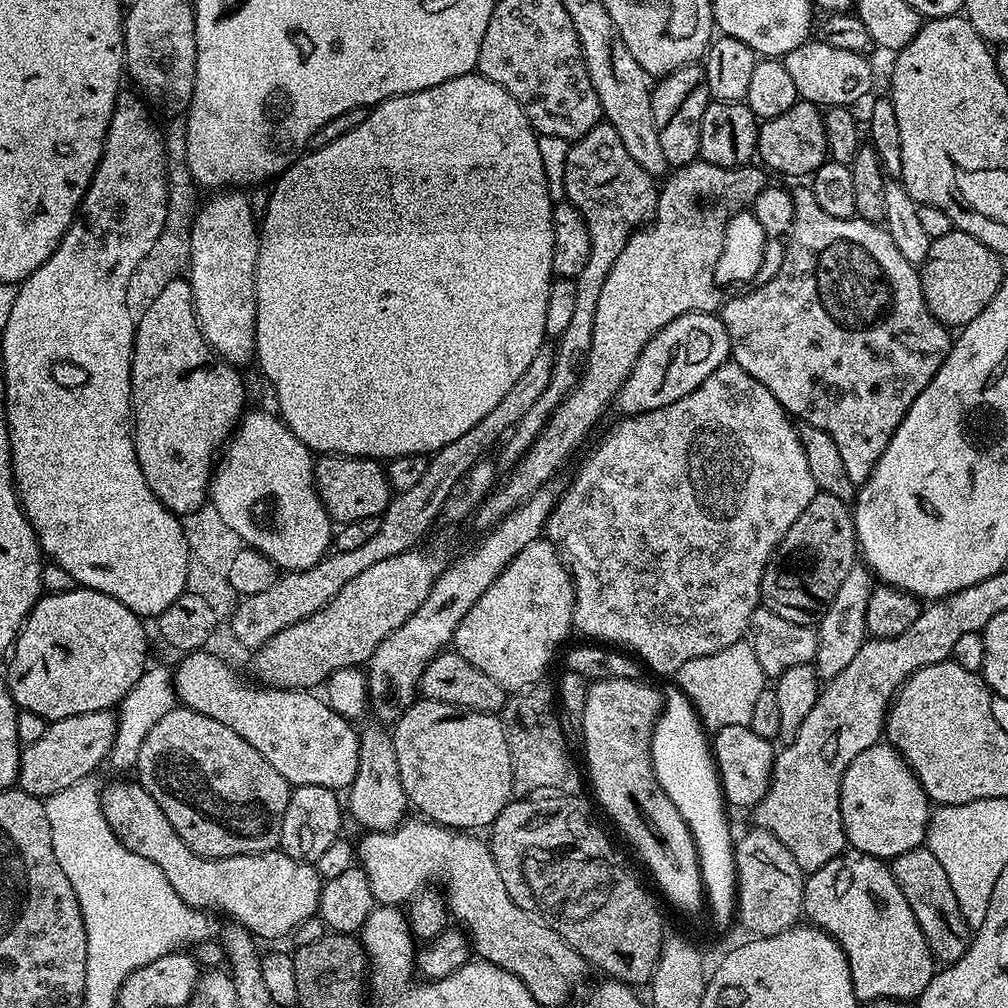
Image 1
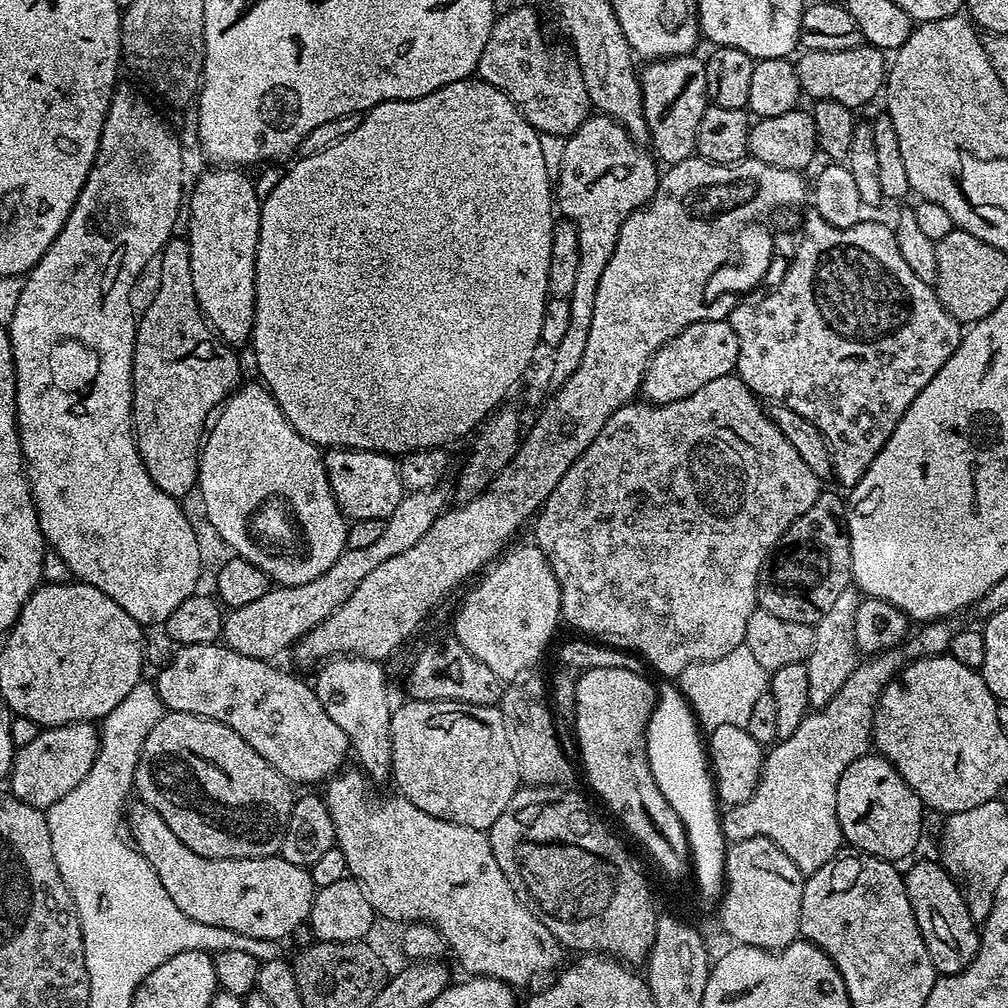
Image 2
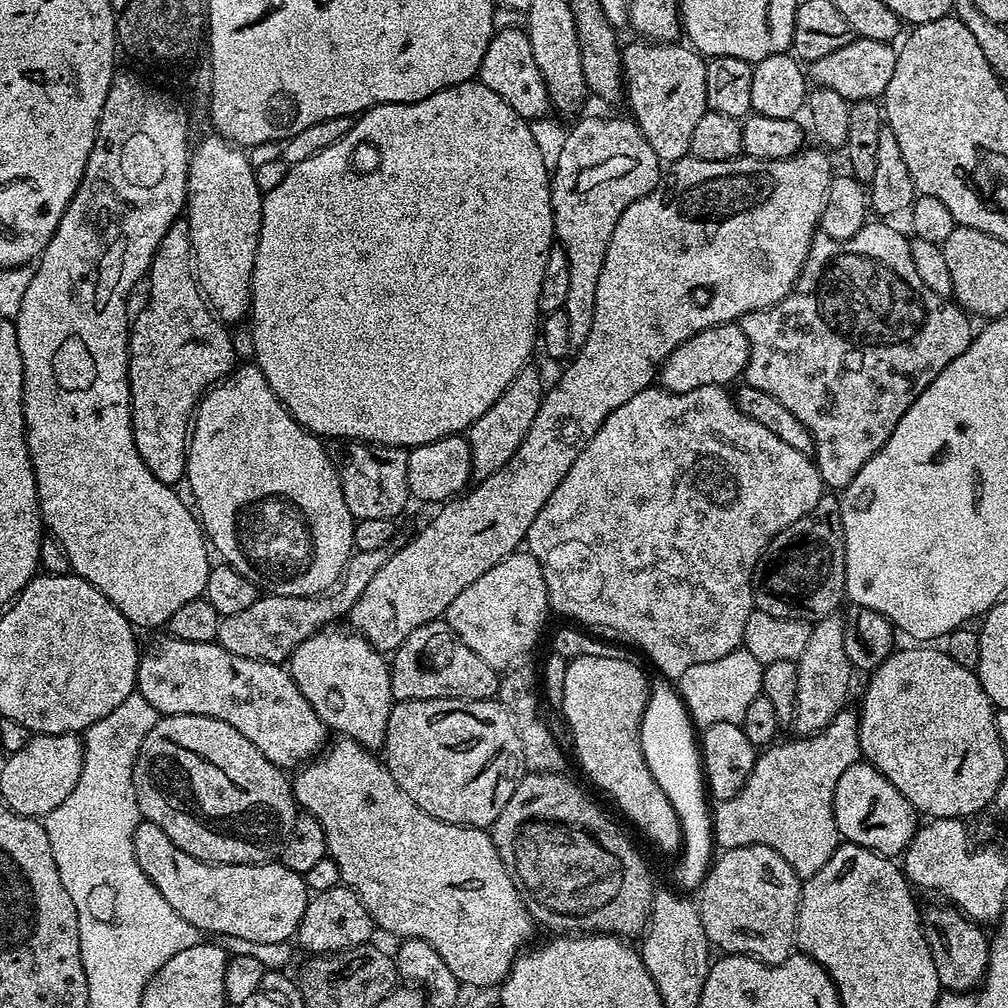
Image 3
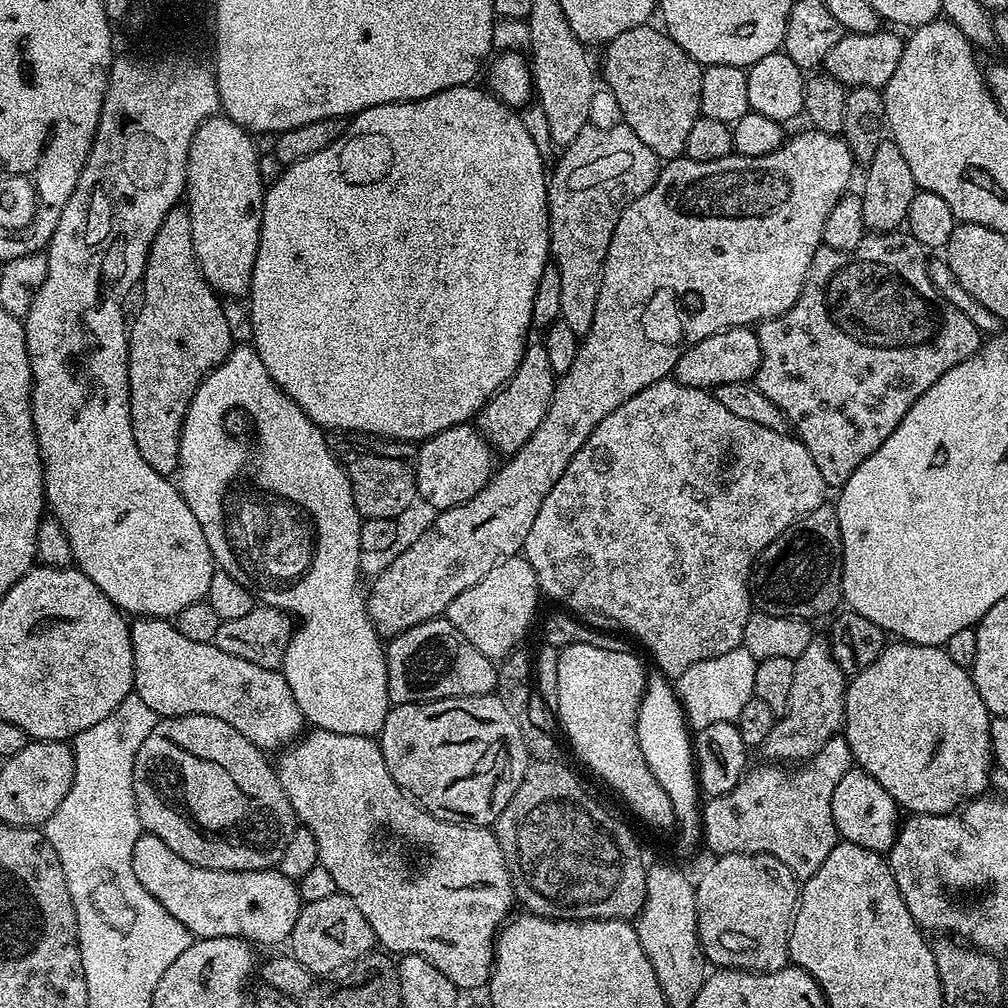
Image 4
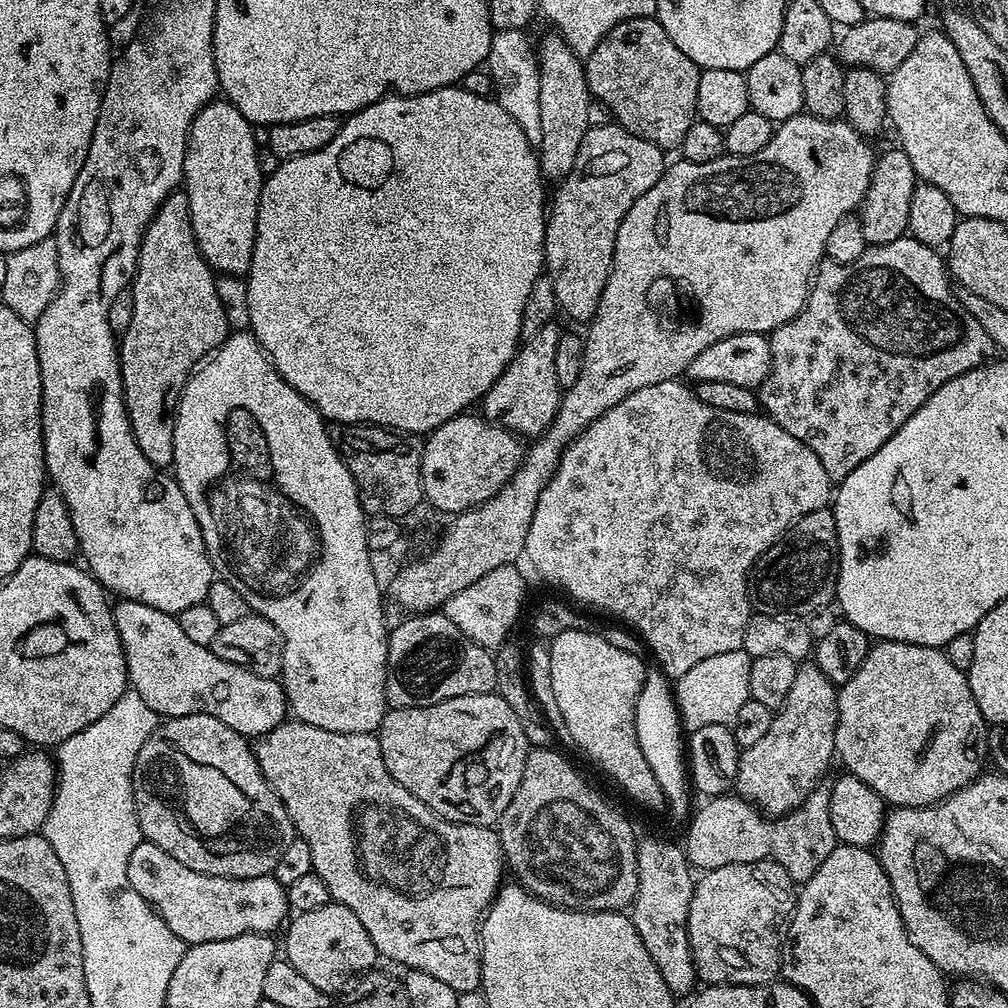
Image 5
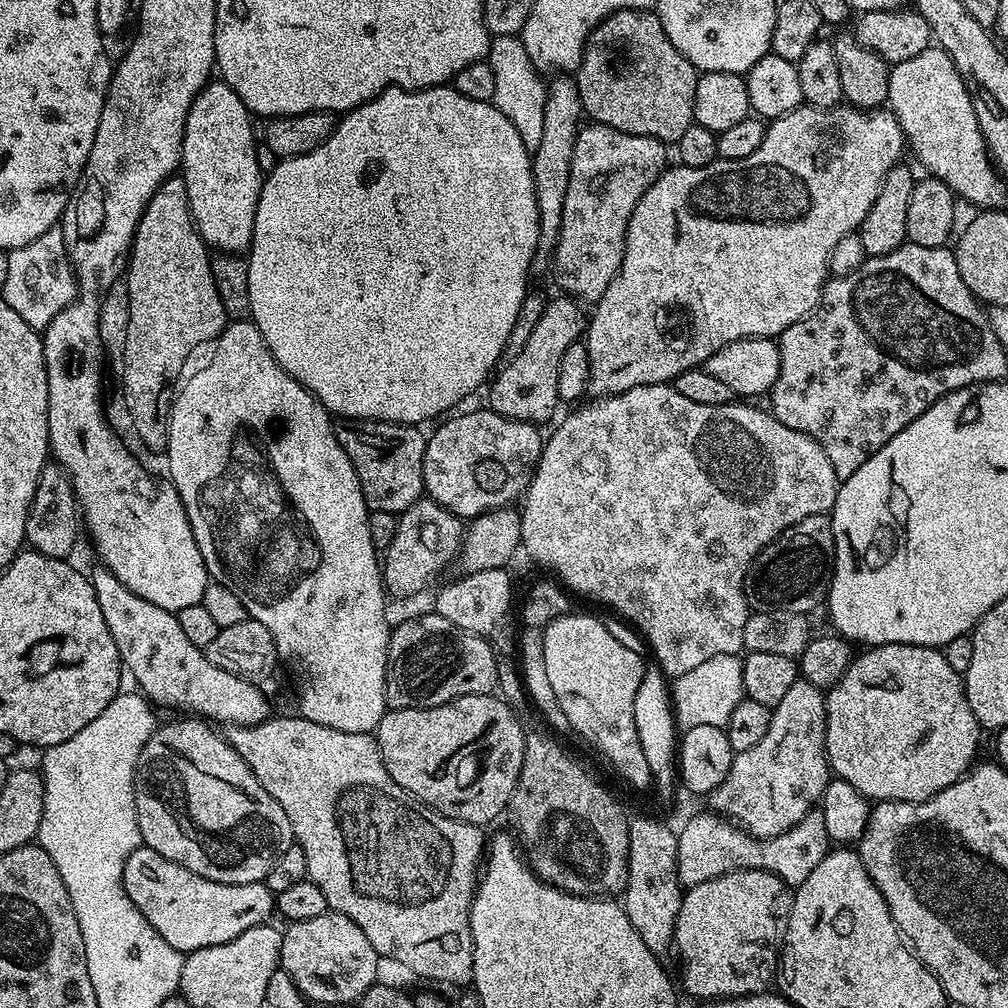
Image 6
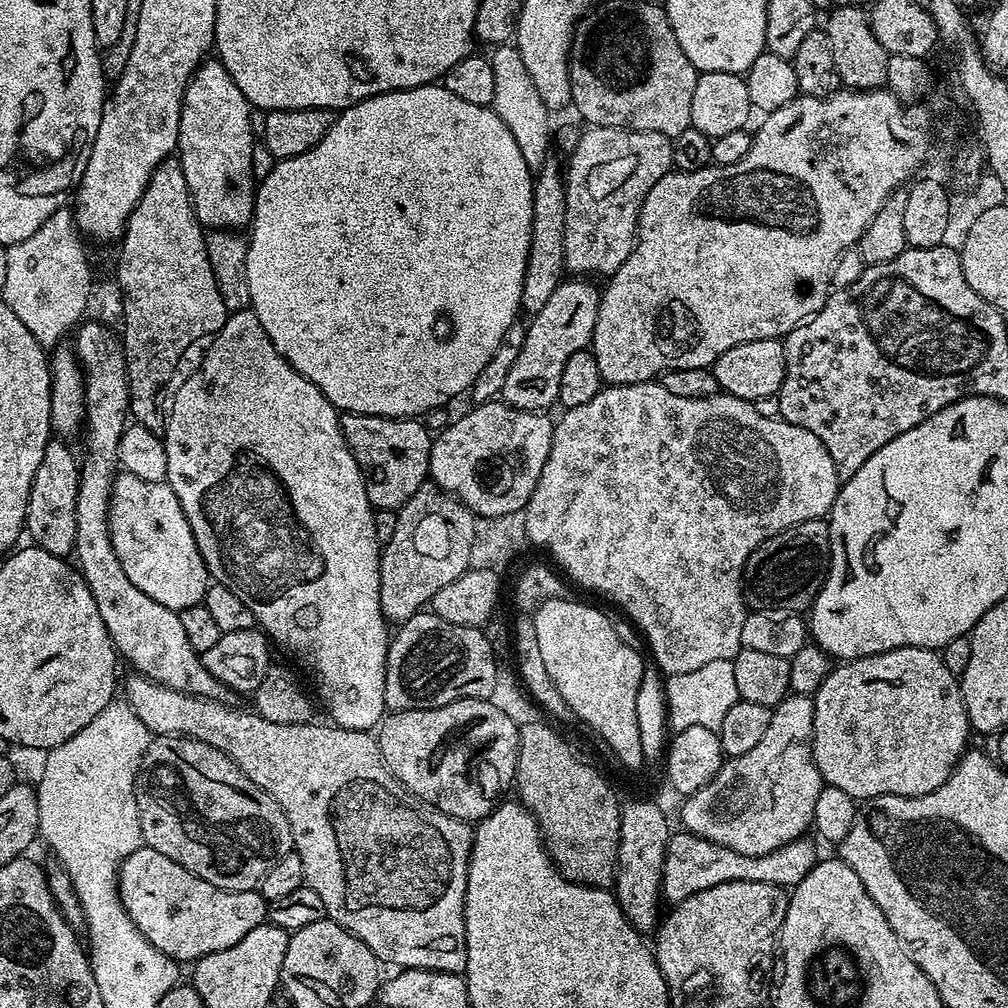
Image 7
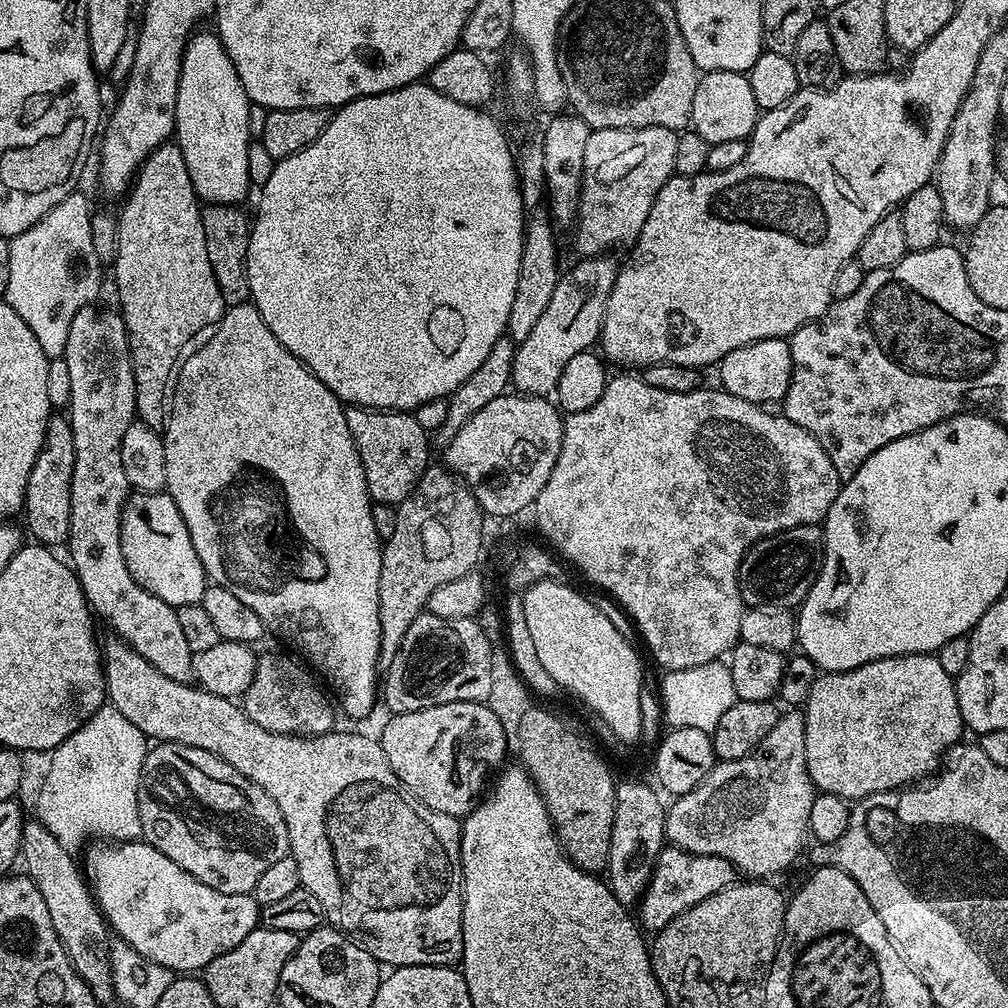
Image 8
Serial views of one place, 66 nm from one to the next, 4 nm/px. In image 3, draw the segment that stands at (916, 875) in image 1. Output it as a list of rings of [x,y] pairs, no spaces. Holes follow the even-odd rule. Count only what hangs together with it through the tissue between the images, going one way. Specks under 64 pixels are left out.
[[[937,903],[937,908],[927,909],[924,936],[938,970],[941,989],[950,992],[971,992],[983,981],[988,970],[988,945],[990,936],[975,920],[969,920],[959,908],[947,903]]]

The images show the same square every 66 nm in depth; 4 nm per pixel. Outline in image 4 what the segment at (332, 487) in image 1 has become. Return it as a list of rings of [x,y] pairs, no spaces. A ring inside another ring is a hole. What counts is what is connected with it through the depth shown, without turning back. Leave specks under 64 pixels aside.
[[[329,431],[328,448],[340,461],[350,478],[354,506],[363,519],[390,518],[396,520],[417,499],[417,449],[406,440],[385,440],[383,436],[365,436],[363,432]]]

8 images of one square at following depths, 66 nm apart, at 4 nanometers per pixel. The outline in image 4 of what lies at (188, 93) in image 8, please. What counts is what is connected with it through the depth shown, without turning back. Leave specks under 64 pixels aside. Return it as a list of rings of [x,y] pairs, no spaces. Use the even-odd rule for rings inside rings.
[[[217,114],[207,117],[197,128],[188,147],[186,207],[192,223],[196,264],[213,292],[224,298],[244,298],[251,293],[252,271],[258,258],[266,184],[260,181],[260,164],[256,161],[256,148],[251,139],[247,128],[234,123],[229,116]]]

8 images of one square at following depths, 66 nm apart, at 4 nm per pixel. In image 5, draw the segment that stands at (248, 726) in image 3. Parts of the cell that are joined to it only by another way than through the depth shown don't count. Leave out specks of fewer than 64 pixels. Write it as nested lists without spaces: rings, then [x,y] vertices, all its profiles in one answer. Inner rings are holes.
[[[117,599],[112,609],[112,617],[118,630],[118,638],[124,647],[131,691],[136,692],[138,698],[142,698],[142,702],[146,702],[146,706],[156,712],[157,717],[210,714],[210,718],[226,722],[230,730],[246,738],[266,736],[285,723],[290,709],[288,697],[284,694],[284,685],[279,679],[254,674],[249,668],[226,662],[226,658],[218,658],[218,654],[214,654],[211,647],[190,642],[190,638],[186,638],[186,633],[182,631],[182,626],[178,626],[173,613],[154,610],[154,606],[146,606],[142,602]]]

